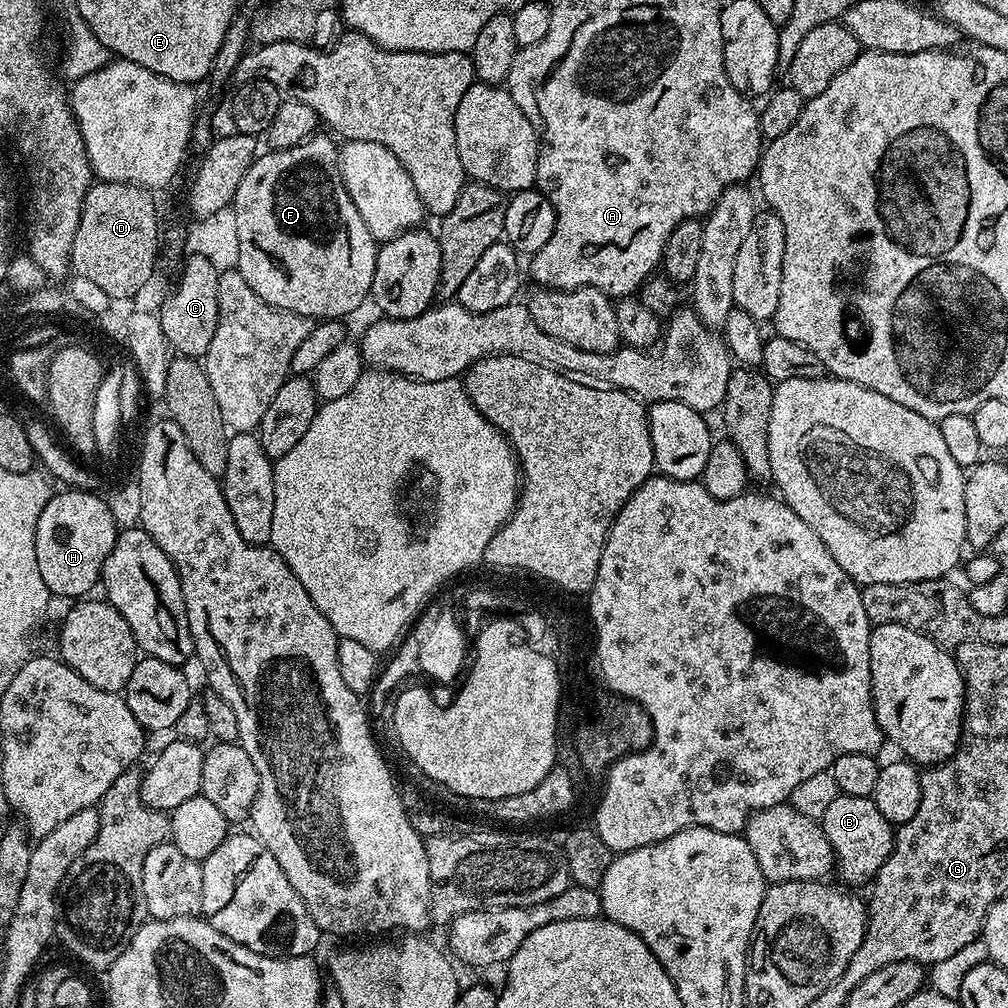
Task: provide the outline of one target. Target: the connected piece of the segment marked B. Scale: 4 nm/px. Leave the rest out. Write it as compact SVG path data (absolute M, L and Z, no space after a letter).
M836 796L826 809L822 827L834 853L835 871L840 871L841 878L848 884L867 885L875 881L880 868L891 854L894 843L893 825L882 818L875 802L866 796Z

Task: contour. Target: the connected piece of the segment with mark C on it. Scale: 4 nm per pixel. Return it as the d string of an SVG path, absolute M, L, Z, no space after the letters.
M193 252L188 258L180 268L176 289L163 297L158 315L162 322L162 334L166 334L173 353L203 358L206 350L210 350L214 330L218 330L218 278L221 271L200 253Z

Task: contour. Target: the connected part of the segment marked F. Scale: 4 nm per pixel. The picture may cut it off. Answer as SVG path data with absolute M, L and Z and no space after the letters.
M317 134L292 148L278 149L276 151L268 150L265 151L265 156L264 153L257 155L255 162L250 166L250 170L246 170L246 178L242 178L234 201L238 230L238 260L236 267L239 268L242 278L246 278L250 290L254 290L254 294L258 294L258 298L262 298L270 306L281 308L294 314L311 316L313 321L316 322L345 318L344 316L350 315L363 300L367 301L369 299L372 283L374 282L374 266L376 265L376 249L378 247L377 241L373 240L370 230L366 226L366 222L362 222L362 214L358 214L358 206L354 206L354 202L340 177L338 167L340 153L337 141L331 135L328 136Z

